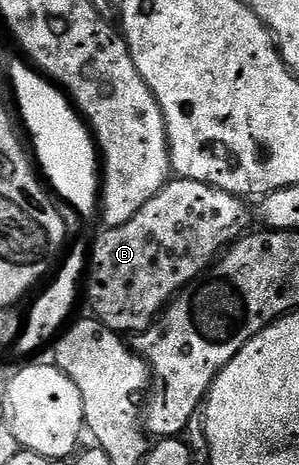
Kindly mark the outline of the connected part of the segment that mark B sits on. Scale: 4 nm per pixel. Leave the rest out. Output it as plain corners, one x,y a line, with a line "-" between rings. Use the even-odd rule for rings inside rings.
169,178
168,184
157,195
150,197
150,201
146,201
146,205
142,205
142,209
138,209
130,221
126,221
126,225
101,230
92,251
90,247
86,283
88,279
91,314
117,333
147,331
187,283
193,283
206,268
216,262
221,252
249,230
248,207
244,203
247,202
241,196
231,195
202,181

